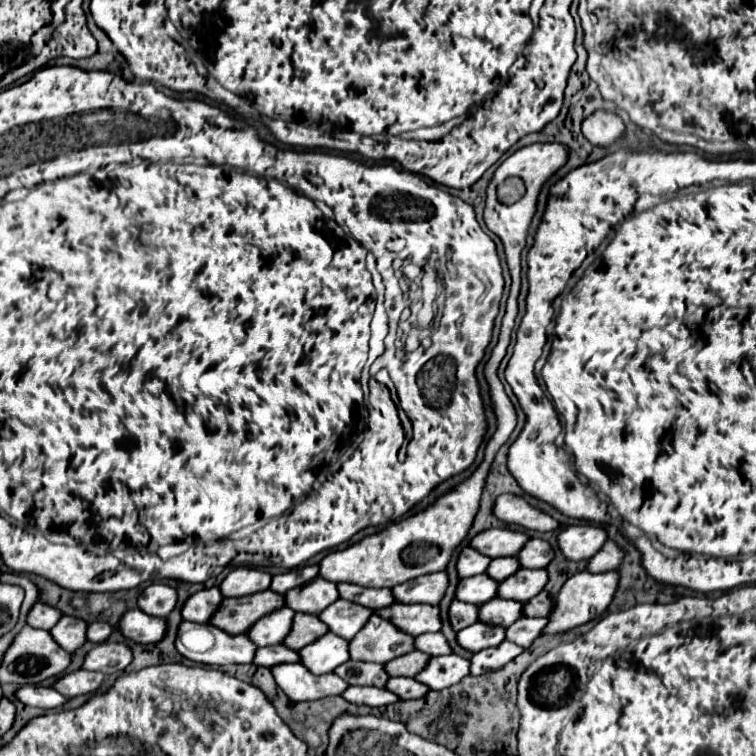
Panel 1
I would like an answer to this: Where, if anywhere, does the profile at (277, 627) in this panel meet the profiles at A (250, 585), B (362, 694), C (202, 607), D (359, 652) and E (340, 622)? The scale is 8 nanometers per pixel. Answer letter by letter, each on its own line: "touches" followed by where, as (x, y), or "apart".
A: apart
B: apart
C: apart
D: apart
E: apart

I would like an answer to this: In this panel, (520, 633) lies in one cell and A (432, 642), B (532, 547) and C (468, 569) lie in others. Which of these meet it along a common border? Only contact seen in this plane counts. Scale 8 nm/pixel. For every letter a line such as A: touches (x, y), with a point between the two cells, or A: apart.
A: apart
B: apart
C: apart

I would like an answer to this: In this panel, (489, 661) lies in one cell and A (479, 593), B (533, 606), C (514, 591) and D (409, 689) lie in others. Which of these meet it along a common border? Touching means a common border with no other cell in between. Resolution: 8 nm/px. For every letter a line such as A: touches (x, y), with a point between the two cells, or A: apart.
A: apart
B: apart
C: apart
D: apart

